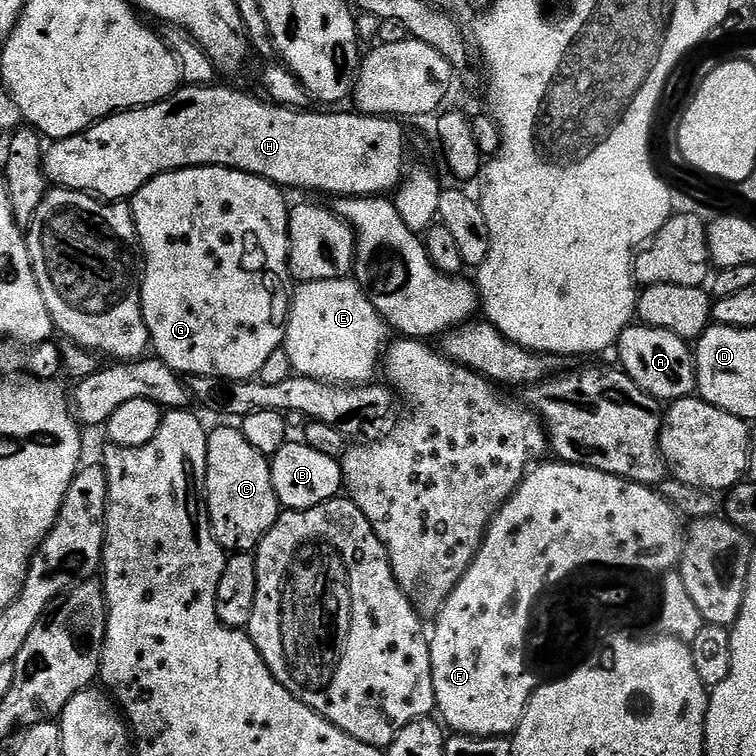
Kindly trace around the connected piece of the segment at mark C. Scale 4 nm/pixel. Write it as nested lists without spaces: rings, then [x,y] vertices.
[[[239,427],[211,429],[208,432],[202,488],[206,493],[208,525],[212,527],[220,547],[228,554],[255,553],[282,511],[280,499],[274,494],[269,457],[254,450]]]

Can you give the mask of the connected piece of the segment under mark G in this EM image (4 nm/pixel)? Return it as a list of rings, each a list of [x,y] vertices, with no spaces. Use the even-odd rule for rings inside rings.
[[[215,167],[163,172],[131,197],[142,253],[139,285],[143,322],[148,328],[151,351],[178,374],[224,380],[220,382],[248,382],[259,377],[270,354],[281,351],[290,307],[287,266],[290,204],[283,195],[266,178]]]

